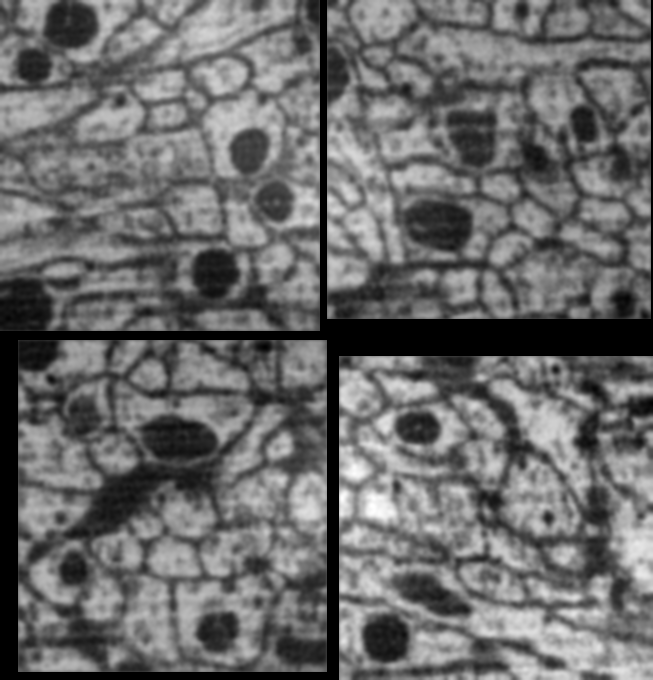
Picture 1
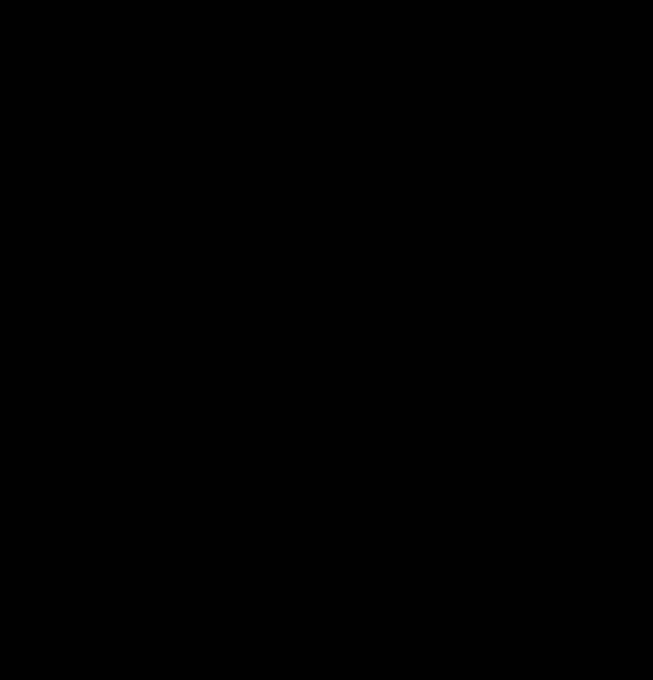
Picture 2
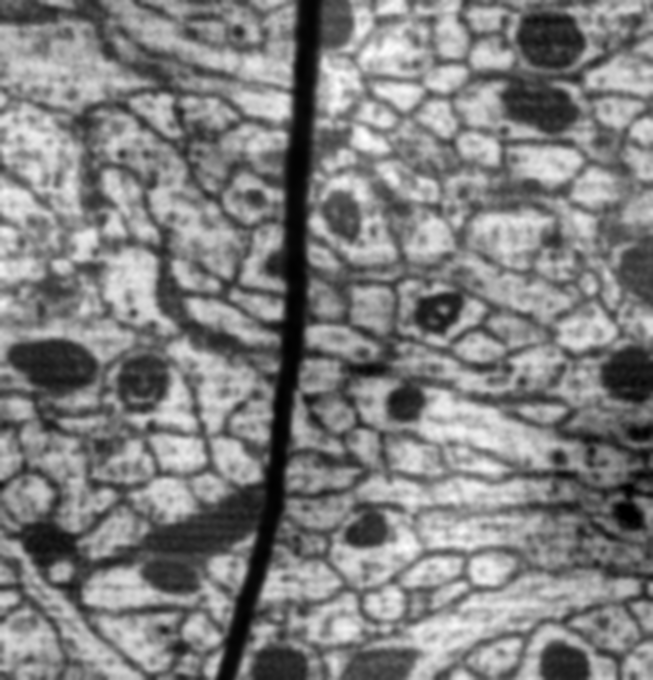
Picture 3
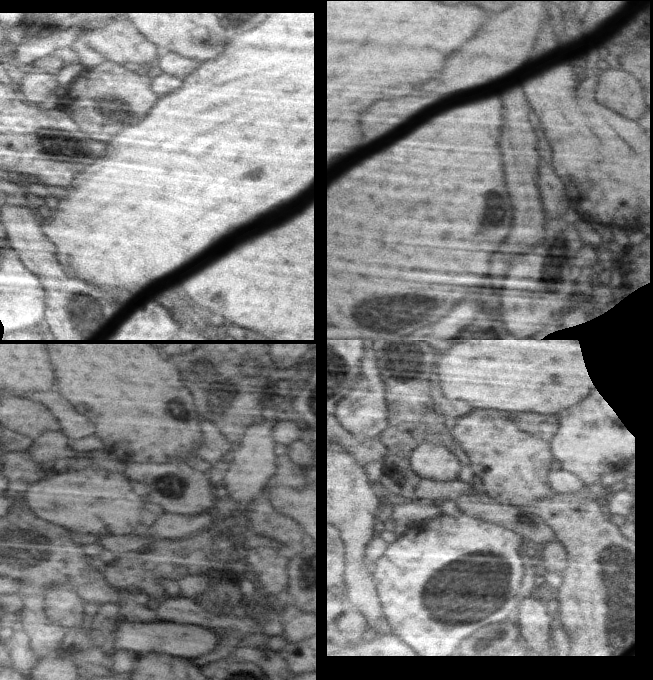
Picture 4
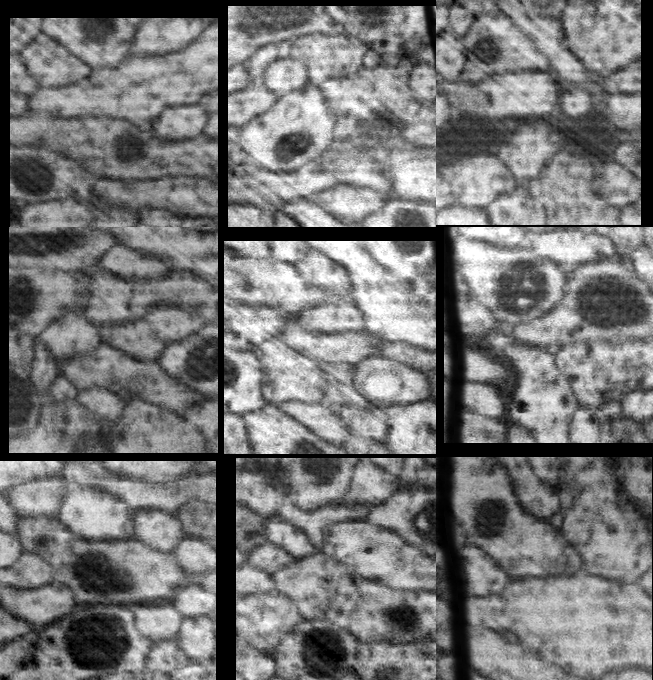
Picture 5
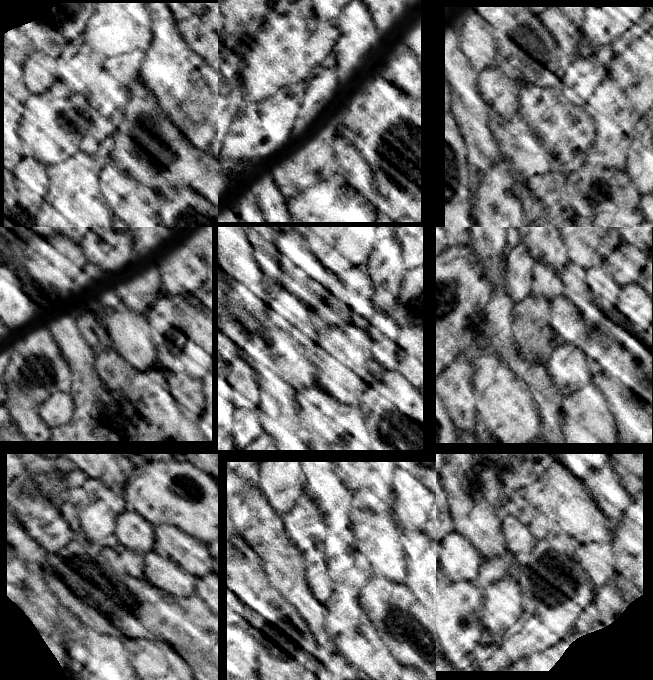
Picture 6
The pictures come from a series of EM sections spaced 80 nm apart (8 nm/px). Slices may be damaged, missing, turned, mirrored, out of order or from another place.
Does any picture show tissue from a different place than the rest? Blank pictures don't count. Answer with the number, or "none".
4

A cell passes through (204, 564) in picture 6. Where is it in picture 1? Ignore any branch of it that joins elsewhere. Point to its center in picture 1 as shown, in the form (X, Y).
(171, 115)

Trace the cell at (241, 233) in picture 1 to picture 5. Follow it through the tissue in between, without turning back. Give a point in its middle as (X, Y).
(288, 248)

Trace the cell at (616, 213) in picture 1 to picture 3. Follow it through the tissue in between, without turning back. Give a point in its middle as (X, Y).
(378, 116)

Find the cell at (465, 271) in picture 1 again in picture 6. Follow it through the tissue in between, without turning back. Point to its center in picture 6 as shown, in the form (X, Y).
(635, 306)

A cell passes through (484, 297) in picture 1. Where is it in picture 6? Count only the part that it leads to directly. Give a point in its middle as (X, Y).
(624, 264)

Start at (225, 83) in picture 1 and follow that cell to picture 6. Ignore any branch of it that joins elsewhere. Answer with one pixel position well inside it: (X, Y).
(134, 531)

